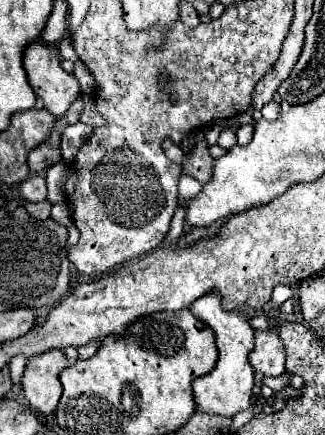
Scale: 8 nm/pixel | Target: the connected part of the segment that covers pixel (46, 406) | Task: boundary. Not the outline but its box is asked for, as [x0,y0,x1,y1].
[23,349,67,414]

